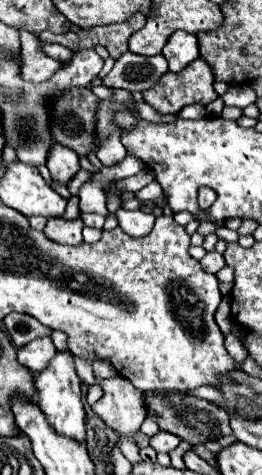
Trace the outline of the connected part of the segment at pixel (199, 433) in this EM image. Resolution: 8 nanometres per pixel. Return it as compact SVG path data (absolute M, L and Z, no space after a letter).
M145 392L145 400L147 400L147 408L159 414L159 428L179 436L191 446L207 444L207 442L219 440L221 436L231 434L227 412L207 400L195 398L191 394L171 394L169 398L159 398L159 396L153 396L153 392Z

